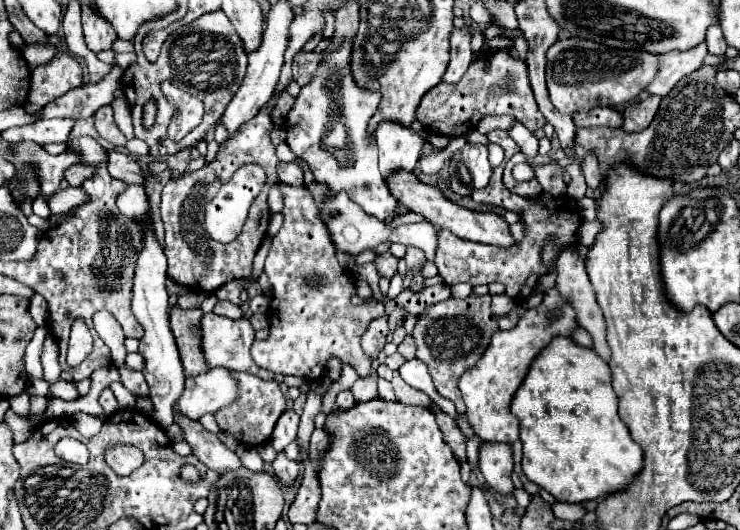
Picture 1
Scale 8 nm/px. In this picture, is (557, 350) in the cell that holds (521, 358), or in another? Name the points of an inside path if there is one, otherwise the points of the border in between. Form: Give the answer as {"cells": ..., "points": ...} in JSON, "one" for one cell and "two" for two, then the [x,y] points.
{"cells":"two","points":[[514,397],[520,385],[525,381],[534,359],[542,352],[542,349],[545,349],[552,342],[552,339],[556,337],[572,338]]}

